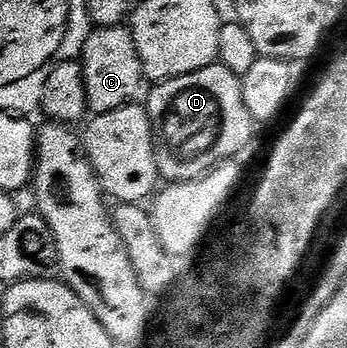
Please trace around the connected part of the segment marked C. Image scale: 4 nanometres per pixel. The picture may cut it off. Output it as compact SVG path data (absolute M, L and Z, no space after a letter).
M128 26L97 27L90 30L79 62L83 69L83 81L87 89L87 105L93 115L111 113L120 107L130 106L145 79L139 61L139 49L135 49L133 32Z

